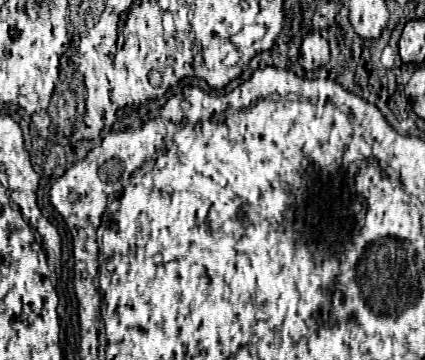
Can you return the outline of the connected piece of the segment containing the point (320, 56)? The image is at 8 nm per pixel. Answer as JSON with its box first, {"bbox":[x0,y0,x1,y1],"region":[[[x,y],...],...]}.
{"bbox":[300,32,330,70],"region":[[[310,32],[304,40],[302,40],[302,48],[300,48],[300,66],[304,70],[316,70],[320,66],[324,66],[330,58],[330,48],[328,48],[328,40],[320,36],[320,32]]]}

